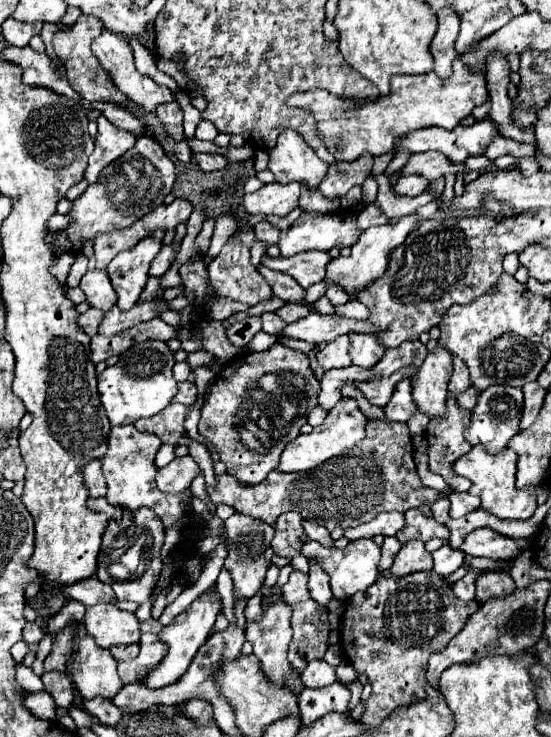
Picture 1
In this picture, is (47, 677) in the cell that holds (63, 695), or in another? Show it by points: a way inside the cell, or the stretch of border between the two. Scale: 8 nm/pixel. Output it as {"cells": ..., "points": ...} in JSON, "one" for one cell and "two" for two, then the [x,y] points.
{"cells":"one","points":[[60,696]]}

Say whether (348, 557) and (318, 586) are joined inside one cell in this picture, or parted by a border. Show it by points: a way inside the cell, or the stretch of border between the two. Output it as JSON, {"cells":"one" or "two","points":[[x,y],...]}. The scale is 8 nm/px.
{"cells":"two","points":[[309,559],[316,559],[316,561],[319,561],[320,565],[323,566],[323,570],[327,571],[328,577],[330,577],[330,587],[334,597]]}

